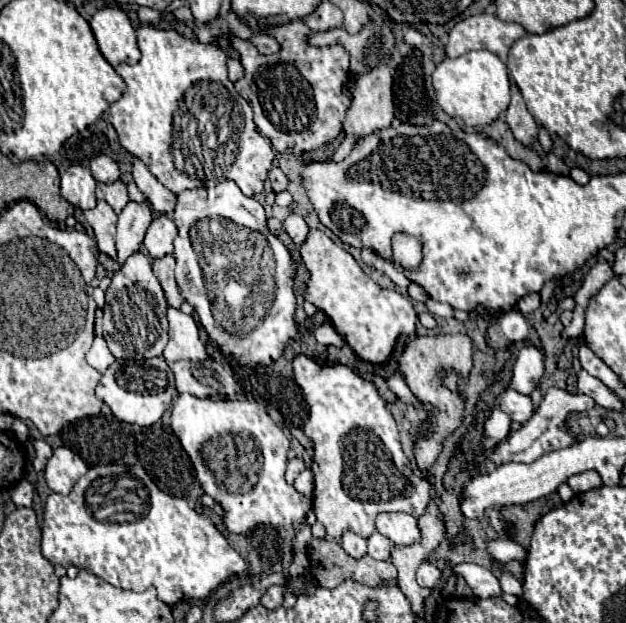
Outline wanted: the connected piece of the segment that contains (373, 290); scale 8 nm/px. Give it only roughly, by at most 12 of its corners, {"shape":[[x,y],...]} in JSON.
{"shape":[[312,228],[306,300],[370,364],[412,336],[414,304]]}

